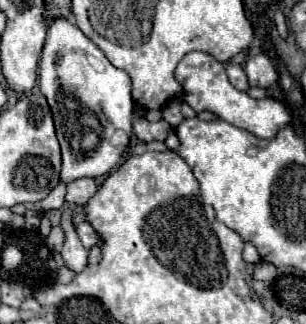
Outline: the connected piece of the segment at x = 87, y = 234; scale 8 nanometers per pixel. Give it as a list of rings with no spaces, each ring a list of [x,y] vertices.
[[[81,222],[81,224],[77,226],[77,236],[79,236],[81,244],[83,244],[87,250],[89,250],[91,246],[95,246],[95,244],[97,244],[97,234],[95,234],[93,226],[91,226],[91,224],[87,224],[87,222]]]

